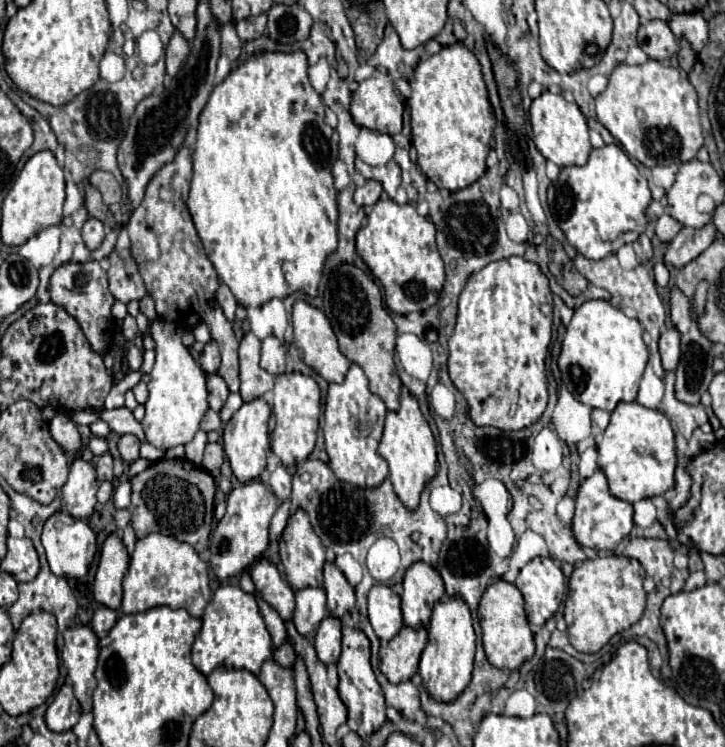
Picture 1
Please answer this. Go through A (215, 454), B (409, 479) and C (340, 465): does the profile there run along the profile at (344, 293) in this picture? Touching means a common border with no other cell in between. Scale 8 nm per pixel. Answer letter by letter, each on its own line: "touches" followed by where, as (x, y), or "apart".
A: apart
B: touches (398, 400)
C: touches (369, 386)

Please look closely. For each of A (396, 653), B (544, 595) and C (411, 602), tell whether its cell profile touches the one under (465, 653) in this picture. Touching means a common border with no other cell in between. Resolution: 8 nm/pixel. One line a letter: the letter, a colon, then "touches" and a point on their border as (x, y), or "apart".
A: touches (422, 649)
B: apart
C: touches (432, 609)

